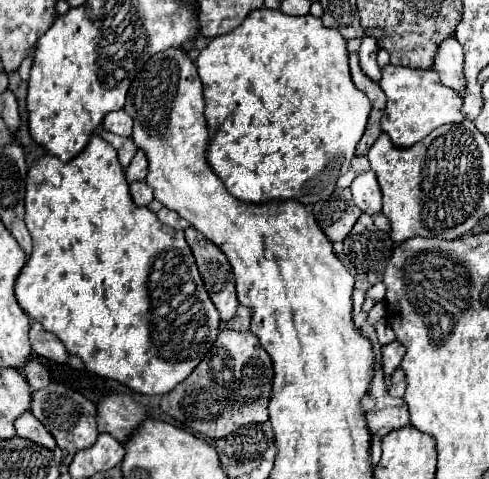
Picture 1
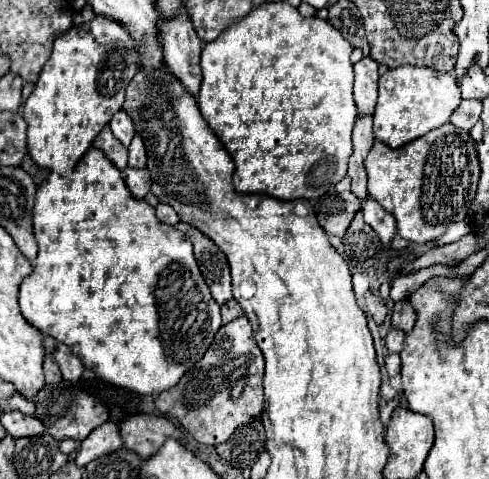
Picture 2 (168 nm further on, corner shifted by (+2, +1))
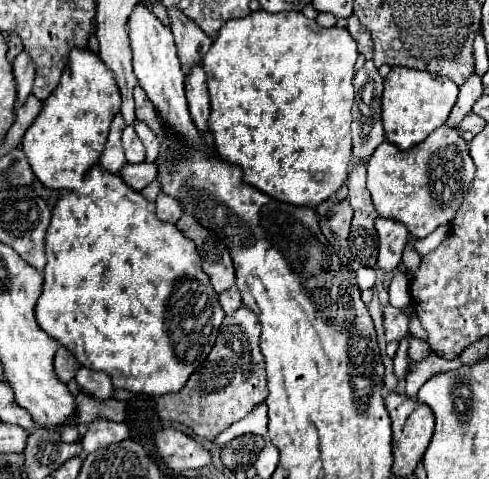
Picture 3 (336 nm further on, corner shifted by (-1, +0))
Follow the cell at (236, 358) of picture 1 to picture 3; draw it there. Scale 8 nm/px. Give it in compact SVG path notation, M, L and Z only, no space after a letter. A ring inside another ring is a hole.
M240 306L234 314L222 320L216 344L202 366L188 378L186 386L176 394L158 398L158 414L166 422L178 422L194 430L194 434L214 440L230 424L244 418L256 404L268 396L264 356L260 352L260 322L258 316Z

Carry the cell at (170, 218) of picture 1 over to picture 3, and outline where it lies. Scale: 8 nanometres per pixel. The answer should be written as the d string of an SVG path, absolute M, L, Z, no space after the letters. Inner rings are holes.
M164 192L158 194L158 198L156 198L156 216L158 216L160 220L176 224L182 214L184 214L184 212L182 212L180 204L178 204L172 196L168 196L168 194L164 194Z

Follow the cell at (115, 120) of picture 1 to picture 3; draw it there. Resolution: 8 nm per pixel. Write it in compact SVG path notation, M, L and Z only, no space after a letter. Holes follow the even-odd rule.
M126 126L124 128L122 144L124 144L124 150L126 150L126 160L130 164L140 164L140 162L146 160L146 150L144 150L140 138L134 132L134 126Z

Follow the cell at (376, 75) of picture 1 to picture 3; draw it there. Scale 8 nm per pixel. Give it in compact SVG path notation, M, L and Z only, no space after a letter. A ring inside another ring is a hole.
M372 60L364 64L354 76L356 100L352 106L352 160L350 168L366 162L374 150L384 142L384 128L380 120L382 78Z

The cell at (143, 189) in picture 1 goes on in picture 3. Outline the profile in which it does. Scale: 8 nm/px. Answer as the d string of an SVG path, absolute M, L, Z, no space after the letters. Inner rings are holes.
M142 162L142 164L124 164L122 170L118 172L118 176L130 186L134 188L136 192L140 192L144 186L148 186L158 174L158 168L156 164L148 164L148 162Z

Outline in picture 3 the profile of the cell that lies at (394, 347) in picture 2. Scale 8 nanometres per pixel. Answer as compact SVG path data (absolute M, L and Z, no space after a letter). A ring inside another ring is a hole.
M386 306L384 308L384 330L386 330L386 340L392 342L400 342L406 334L408 334L408 316L394 306Z

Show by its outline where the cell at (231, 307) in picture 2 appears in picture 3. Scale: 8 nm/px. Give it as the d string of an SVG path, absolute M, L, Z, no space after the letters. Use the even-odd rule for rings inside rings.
M232 286L232 288L228 288L228 290L224 290L224 292L220 294L220 306L224 308L226 314L234 312L236 306L240 306L240 304L242 304L242 302L240 302L240 292L238 292L236 286Z

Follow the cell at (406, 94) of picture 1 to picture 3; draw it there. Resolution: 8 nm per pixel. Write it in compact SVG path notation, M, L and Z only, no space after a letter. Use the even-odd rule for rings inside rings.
M392 66L384 80L384 94L382 94L382 124L386 138L396 144L400 150L408 150L420 144L432 130L442 126L456 104L458 86L450 82L450 78L410 70L404 66Z

